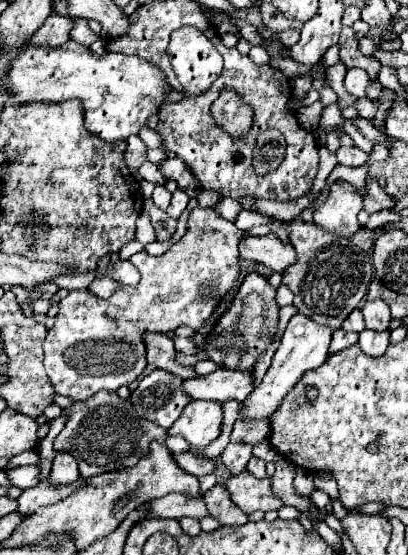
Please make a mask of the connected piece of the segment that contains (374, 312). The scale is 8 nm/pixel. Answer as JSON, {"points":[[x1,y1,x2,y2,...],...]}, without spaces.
{"points":[[367,300,361,308,365,318,365,328,369,330,387,330,391,322,389,306,383,300]]}

